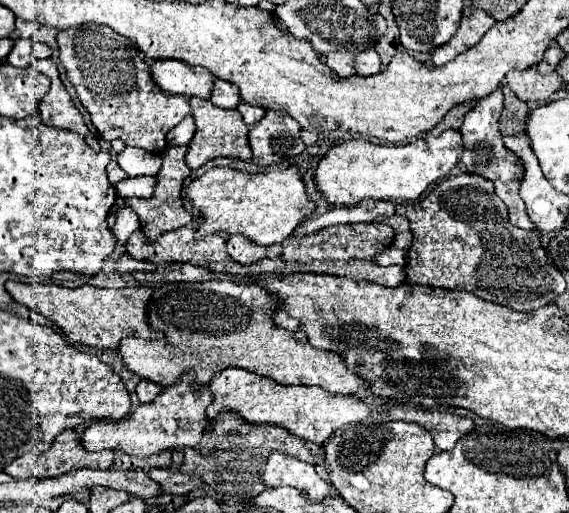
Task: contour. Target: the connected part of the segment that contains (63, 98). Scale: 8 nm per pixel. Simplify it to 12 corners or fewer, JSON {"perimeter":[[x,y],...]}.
{"perimeter":[[54,62],[34,66],[52,80],[40,102],[46,126],[88,136],[82,114],[60,82]]}

